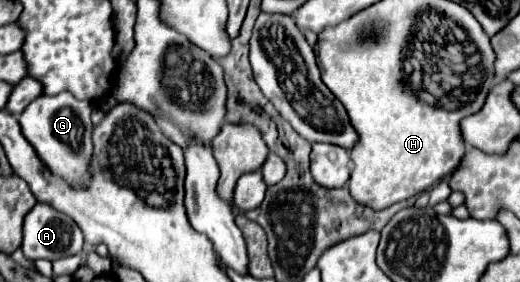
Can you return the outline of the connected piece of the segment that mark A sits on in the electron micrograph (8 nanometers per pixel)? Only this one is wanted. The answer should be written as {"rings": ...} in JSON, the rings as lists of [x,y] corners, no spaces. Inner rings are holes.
{"rings":[[[37,202],[27,212],[27,216],[23,220],[23,244],[21,244],[21,250],[27,260],[35,262],[39,258],[45,258],[45,260],[53,262],[63,256],[79,254],[81,248],[83,248],[83,234],[79,230],[79,226],[69,216],[65,216],[63,212],[55,210],[49,204],[43,204],[43,202]]]}

